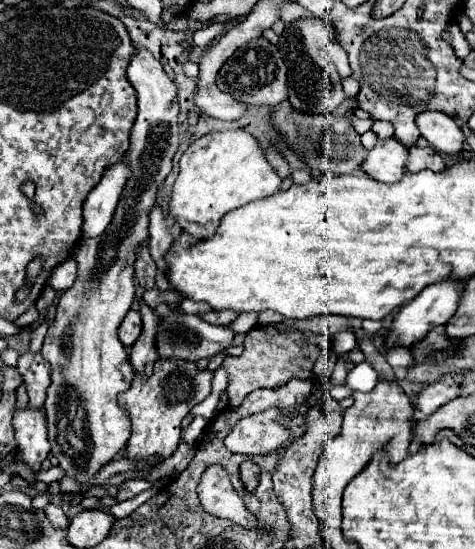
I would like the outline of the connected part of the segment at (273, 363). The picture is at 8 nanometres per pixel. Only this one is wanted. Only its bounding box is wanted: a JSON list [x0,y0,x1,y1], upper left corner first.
[224,325,330,407]

